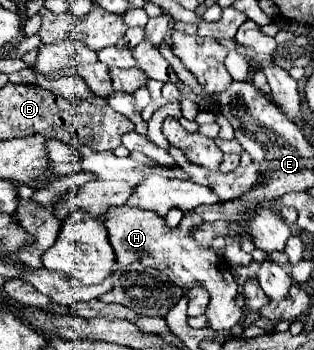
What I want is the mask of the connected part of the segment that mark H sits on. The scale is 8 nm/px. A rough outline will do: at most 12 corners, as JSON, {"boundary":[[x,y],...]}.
{"boundary":[[113,206],[103,214],[117,268],[135,260],[177,286],[205,288],[211,330],[241,322],[237,282],[213,248],[155,212]]}

